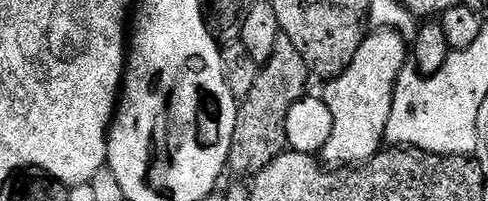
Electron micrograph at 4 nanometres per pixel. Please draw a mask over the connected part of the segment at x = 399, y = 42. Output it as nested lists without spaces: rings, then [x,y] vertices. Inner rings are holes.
[[[395,29],[369,32],[345,73],[323,86],[322,99],[334,119],[334,131],[330,131],[330,139],[326,139],[326,147],[322,150],[325,166],[359,167],[381,152],[396,80],[406,68],[409,57],[409,46]]]

